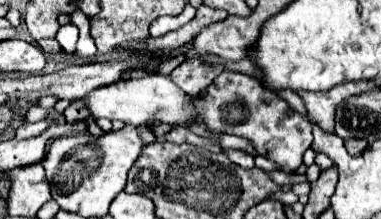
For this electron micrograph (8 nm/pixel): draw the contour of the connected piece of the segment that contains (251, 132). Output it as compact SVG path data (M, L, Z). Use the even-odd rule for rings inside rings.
M236 71L220 73L208 91L200 97L190 97L178 89L178 85L164 75L148 75L142 79L126 79L104 89L88 93L88 109L92 117L104 117L110 121L122 121L132 125L148 125L152 121L168 123L174 127L190 127L192 123L202 123L210 133L228 133L246 137L252 141L256 151L270 161L278 163L282 171L294 173L302 165L304 151L312 145L312 125L302 113L294 111L284 99L266 93L262 83L254 77ZM244 113L242 121L230 121L226 115Z

